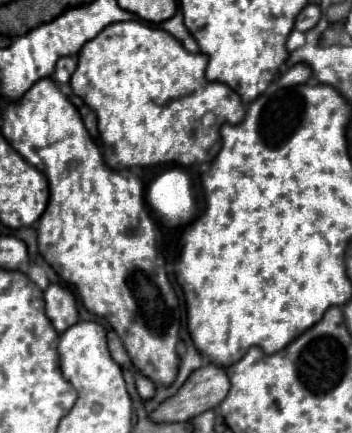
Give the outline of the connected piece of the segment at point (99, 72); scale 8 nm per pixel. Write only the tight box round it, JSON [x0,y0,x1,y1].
[70,21,244,169]

